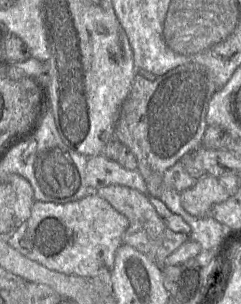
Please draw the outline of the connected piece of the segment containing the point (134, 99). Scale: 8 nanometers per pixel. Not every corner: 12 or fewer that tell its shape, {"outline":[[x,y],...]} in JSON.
{"outline":[[206,68],[137,72],[115,134],[147,195],[202,146],[217,90]]}

